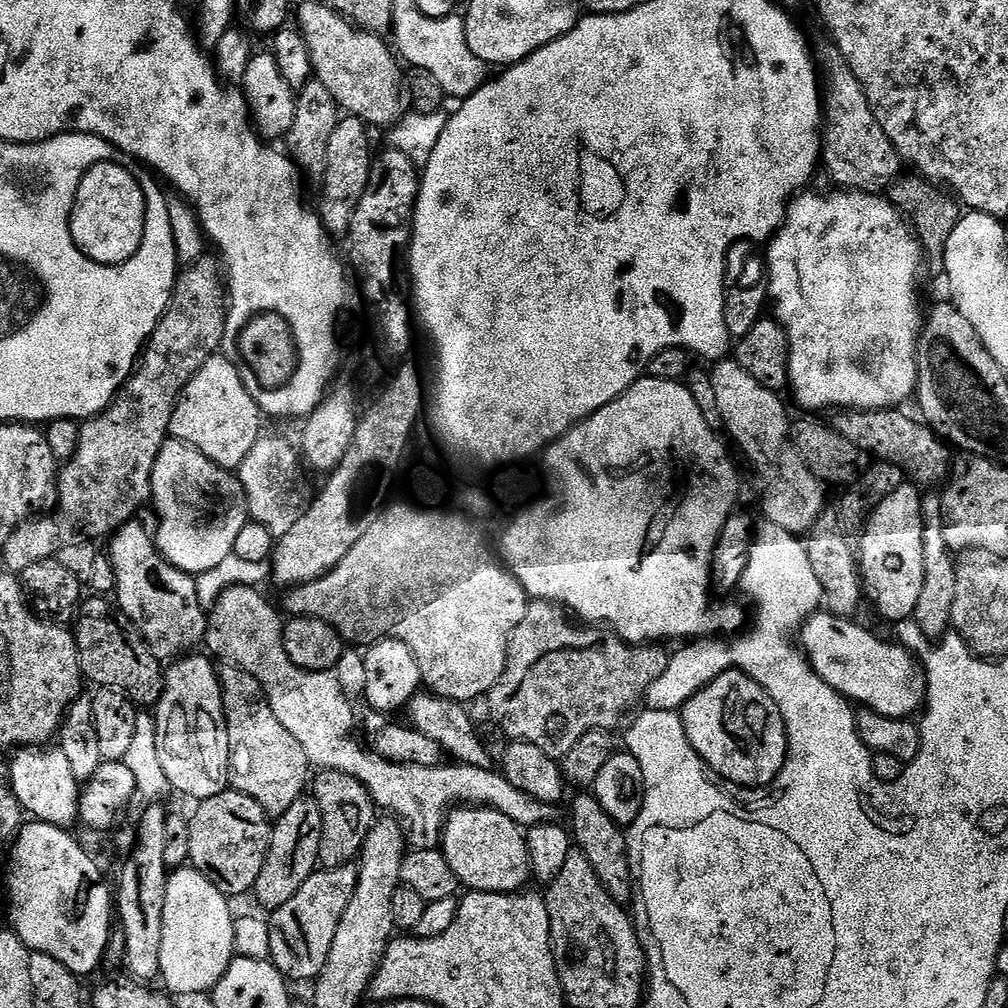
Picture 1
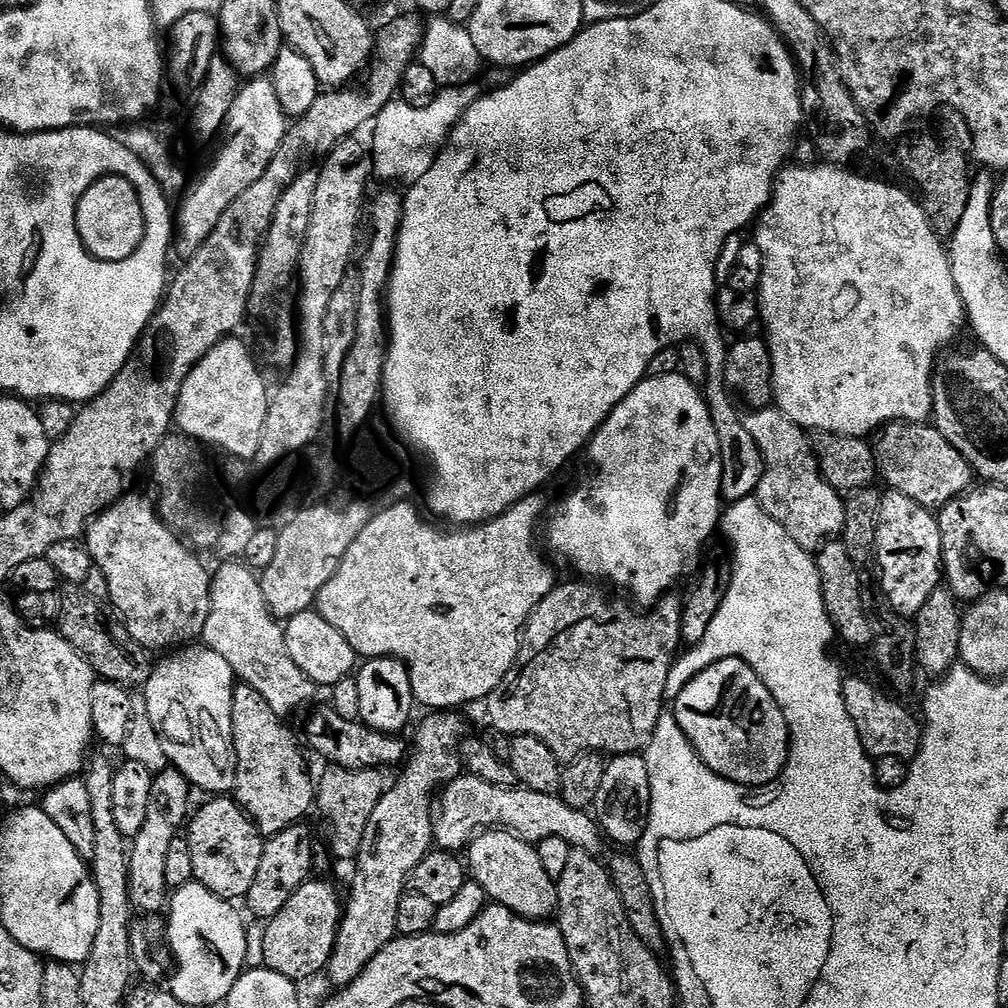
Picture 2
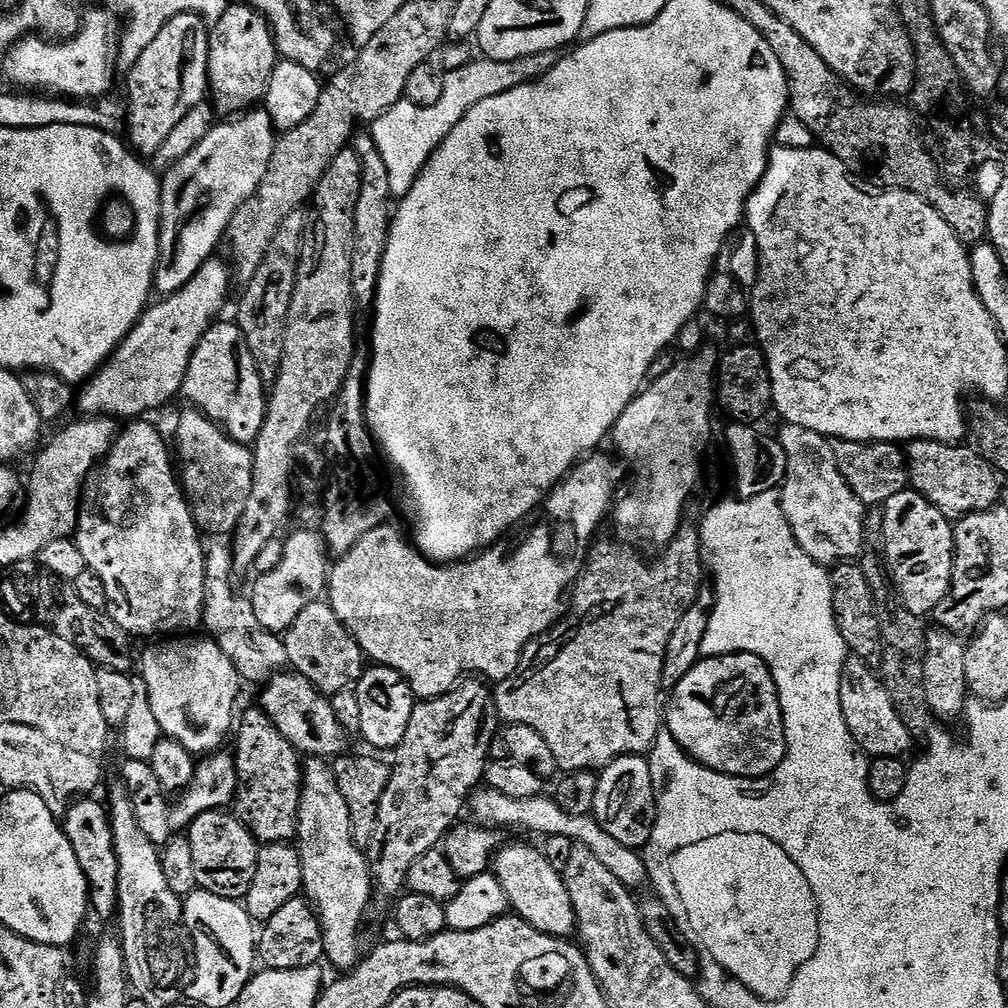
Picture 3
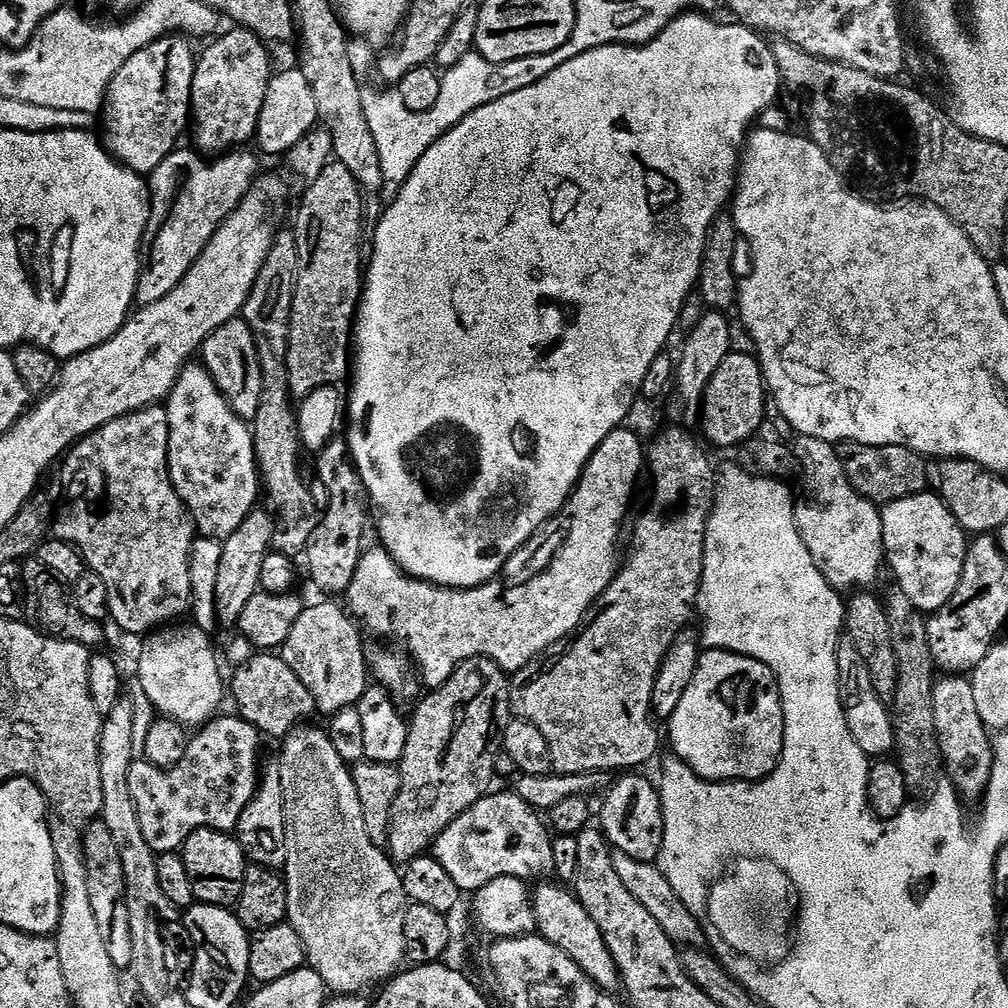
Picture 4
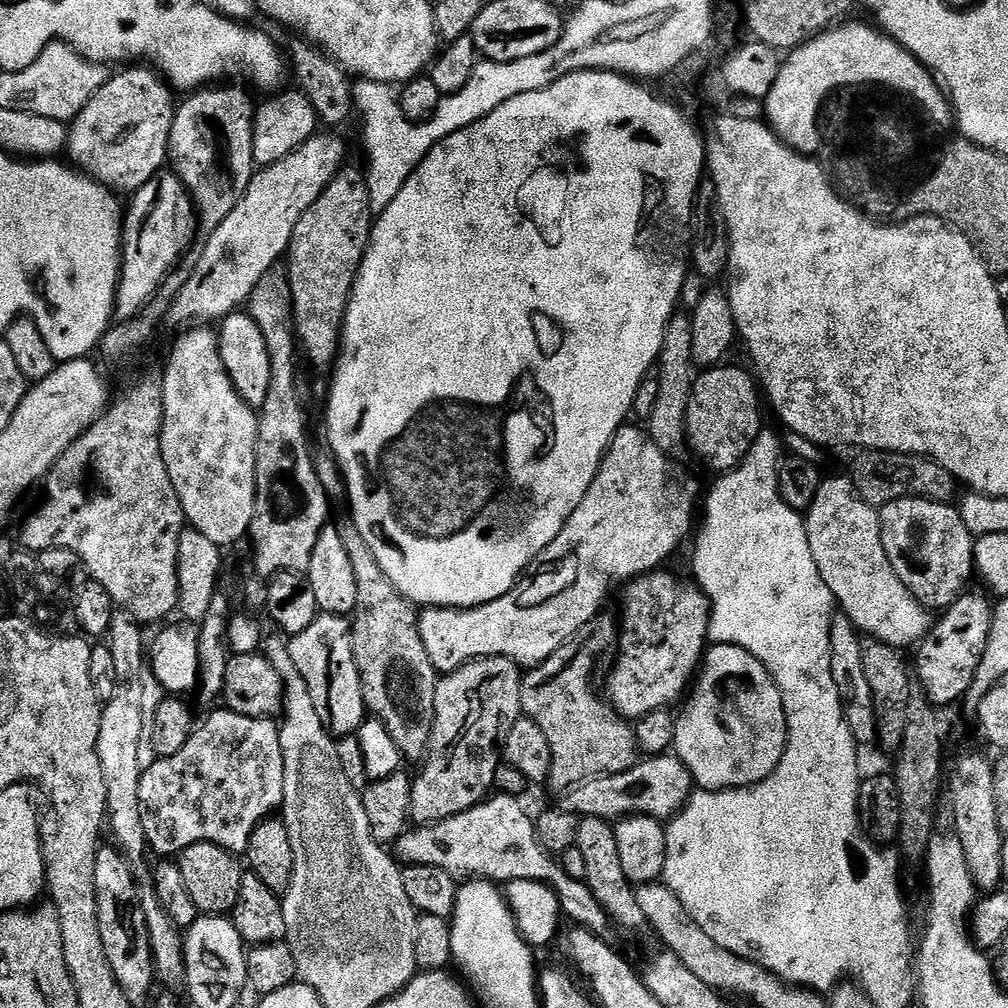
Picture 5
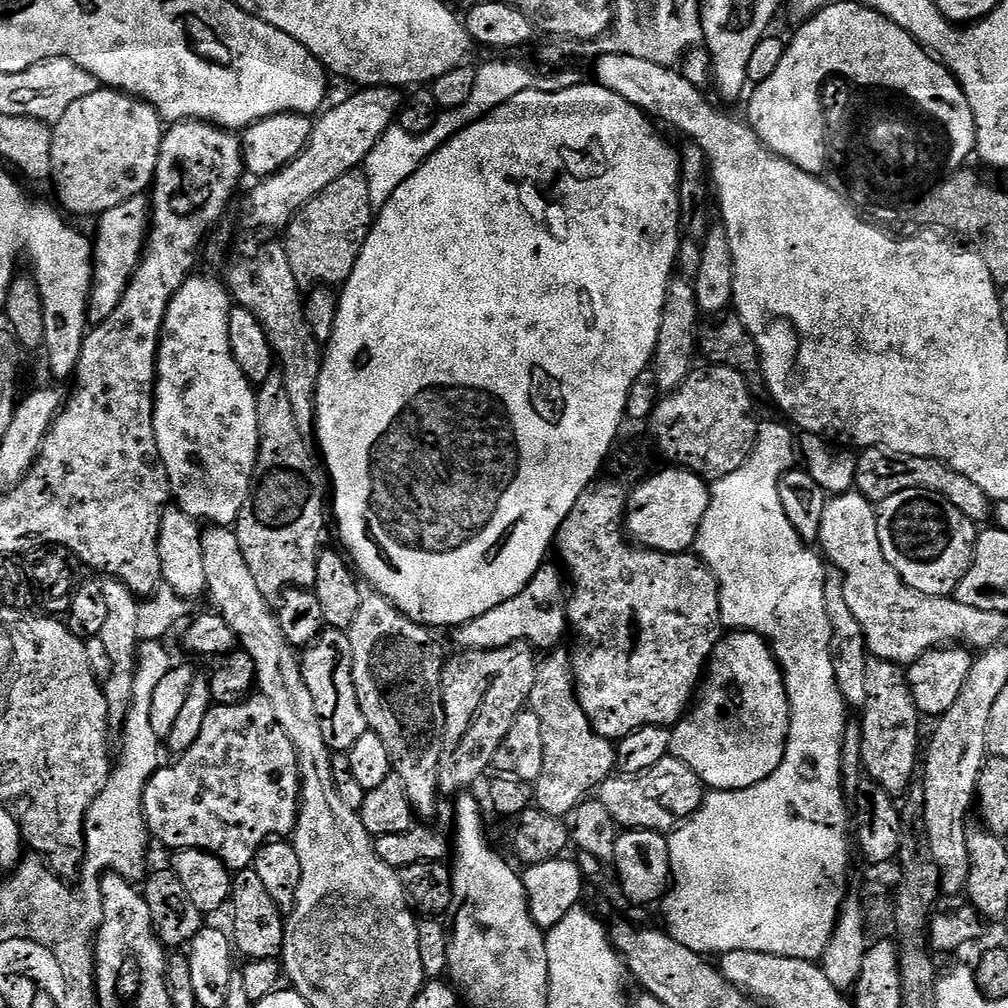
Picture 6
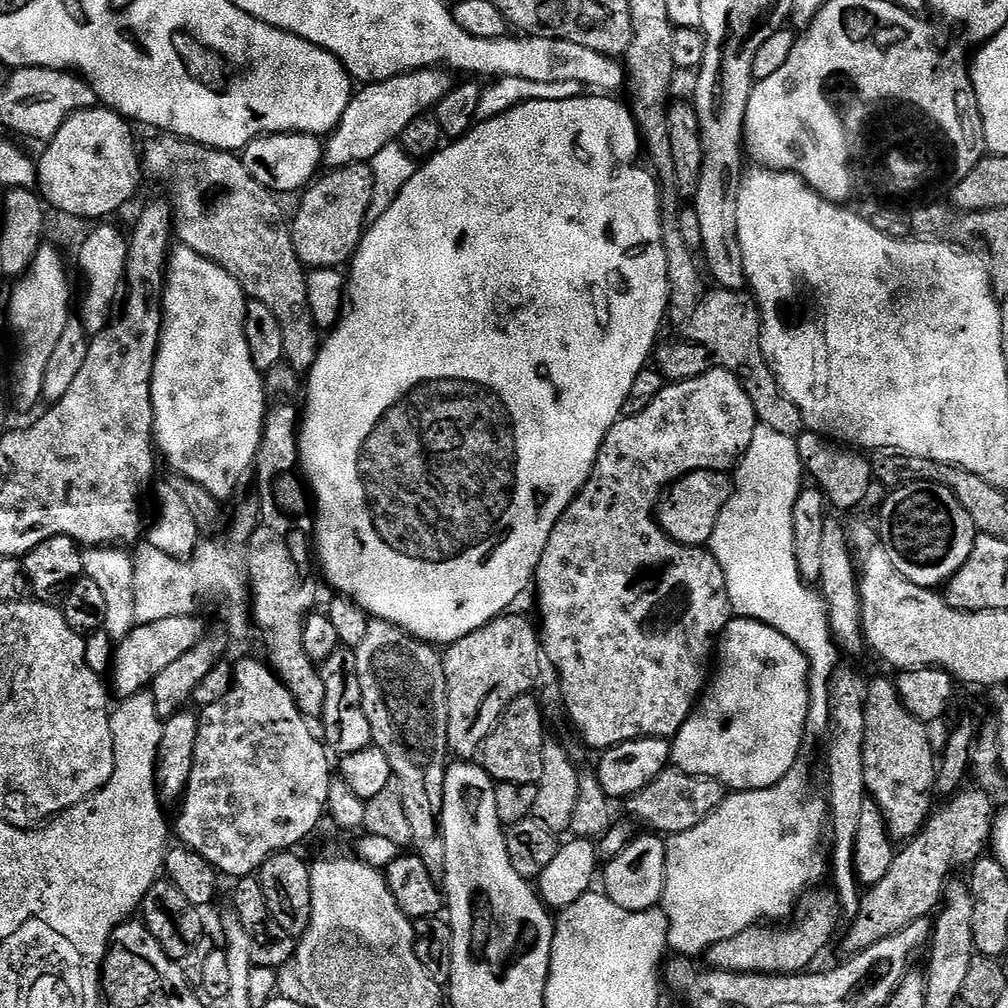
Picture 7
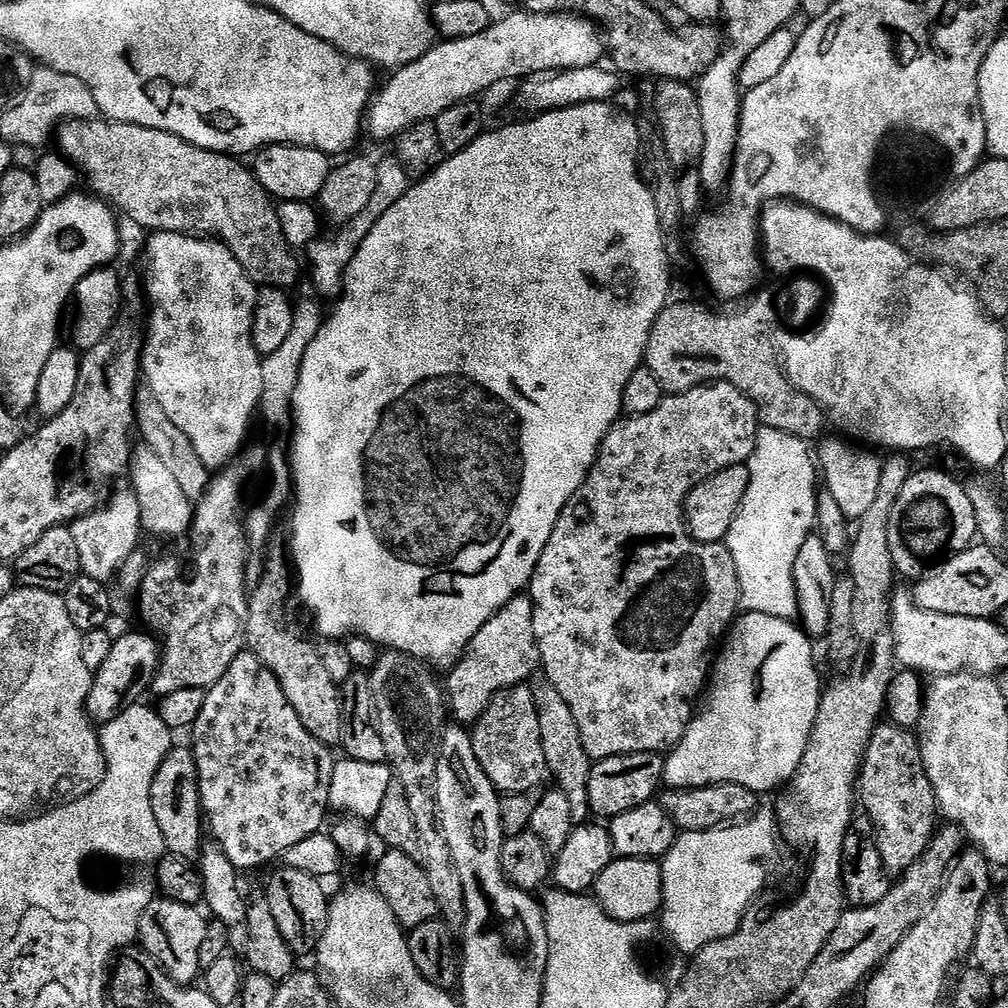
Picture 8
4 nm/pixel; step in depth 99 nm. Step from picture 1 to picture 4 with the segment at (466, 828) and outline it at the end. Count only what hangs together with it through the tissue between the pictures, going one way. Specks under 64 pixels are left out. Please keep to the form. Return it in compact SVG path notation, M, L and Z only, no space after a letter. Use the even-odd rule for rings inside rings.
M540 882L535 885L532 896L533 910L536 912L536 927L539 935L558 946L605 992L612 994L621 987L620 971L606 946L606 938L602 938L602 930L598 930L598 922L590 918L586 906L576 897L575 891L559 888L550 882Z

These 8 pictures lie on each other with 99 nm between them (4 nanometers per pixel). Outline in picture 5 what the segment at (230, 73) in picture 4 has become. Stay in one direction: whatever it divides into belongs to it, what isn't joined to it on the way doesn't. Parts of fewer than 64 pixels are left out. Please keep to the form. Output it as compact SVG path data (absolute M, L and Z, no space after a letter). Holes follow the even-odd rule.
M205 86L184 98L181 104L179 101L168 135L167 163L190 200L192 195L205 230L217 228L226 214L234 210L238 199L236 172L240 172L244 186L254 175L252 119L256 117L256 108L242 89L220 87L224 86Z

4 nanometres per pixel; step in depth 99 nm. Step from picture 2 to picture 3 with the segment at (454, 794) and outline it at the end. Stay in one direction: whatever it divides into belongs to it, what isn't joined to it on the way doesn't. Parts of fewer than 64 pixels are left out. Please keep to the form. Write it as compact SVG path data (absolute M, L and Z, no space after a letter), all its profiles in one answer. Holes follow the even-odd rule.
M484 786L472 793L470 812L471 808L473 816L471 819L482 828L495 830L521 828L522 831L533 832L540 838L561 835L572 840L573 844L586 846L586 850L590 850L597 856L598 862L602 862L602 866L606 866L606 870L610 870L610 874L614 874L614 878L618 878L618 882L622 882L622 886L626 886L630 890L637 890L636 888L649 883L646 862L637 849L622 846L622 842L618 842L618 838L606 834L606 830L602 830L596 817L591 814L587 816L566 814L566 810L562 810L562 806L558 806L551 795L541 794L534 798L508 798L498 790Z

